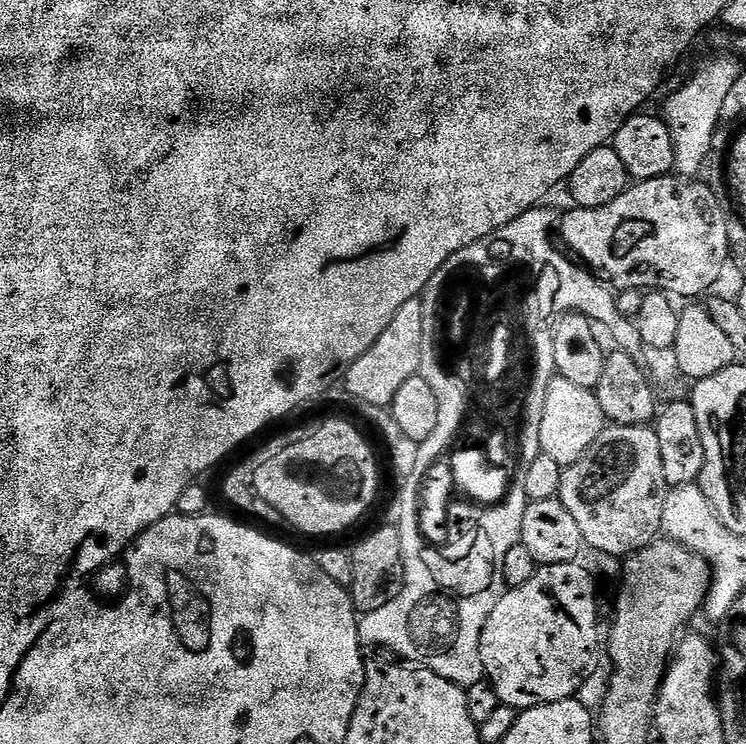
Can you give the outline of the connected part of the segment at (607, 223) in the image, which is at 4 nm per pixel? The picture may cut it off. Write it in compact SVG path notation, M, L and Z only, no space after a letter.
M669 174L633 183L606 206L573 207L572 212L565 214L560 232L564 235L565 242L585 260L583 263L597 273L605 272L617 284L617 289L655 290L672 298L703 297L715 289L712 287L719 282L724 264L726 268L730 257L726 238L726 209L706 185L695 184L696 182L692 178Z

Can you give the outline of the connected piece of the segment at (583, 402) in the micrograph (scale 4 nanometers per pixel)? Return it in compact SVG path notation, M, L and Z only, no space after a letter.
M559 374L551 377L542 411L539 451L543 455L554 458L554 462L558 462L561 469L571 466L606 426L602 406L598 406L595 391L578 386L570 382L570 378L562 378Z

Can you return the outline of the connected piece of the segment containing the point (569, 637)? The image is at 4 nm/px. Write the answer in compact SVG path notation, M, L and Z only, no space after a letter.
M580 562L571 564L545 564L537 567L536 573L526 582L517 588L508 588L505 596L492 608L492 613L487 613L484 629L478 641L480 661L484 667L484 674L487 683L491 684L496 691L496 697L505 708L523 710L525 708L537 708L543 704L553 704L563 700L571 700L577 695L580 683L588 672L588 663L592 660L592 651L596 648L596 580L580 565Z

